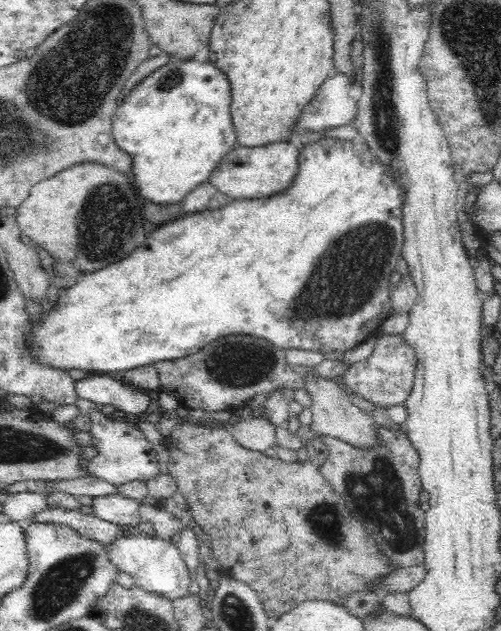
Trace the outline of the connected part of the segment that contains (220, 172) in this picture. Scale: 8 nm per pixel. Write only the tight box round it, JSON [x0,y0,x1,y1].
[209,142,298,199]

